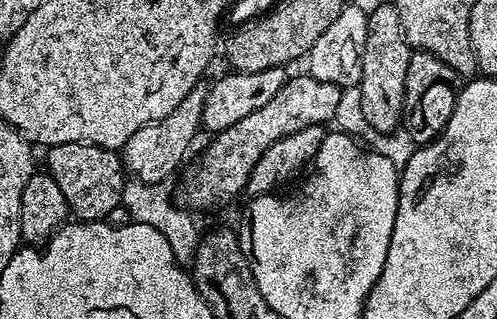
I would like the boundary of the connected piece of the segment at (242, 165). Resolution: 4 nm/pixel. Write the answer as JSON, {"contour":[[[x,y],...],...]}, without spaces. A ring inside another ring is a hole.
{"contour":[[[293,74],[286,85],[278,89],[274,101],[262,105],[262,109],[254,109],[254,113],[242,117],[242,121],[237,121],[235,125],[230,125],[230,129],[215,132],[213,139],[216,140],[201,153],[200,160],[188,172],[185,170],[179,176],[179,202],[188,209],[216,207],[219,203],[234,198],[239,191],[243,192],[248,186],[254,165],[258,165],[262,153],[266,153],[270,145],[282,141],[282,137],[298,133],[300,129],[310,129],[310,125],[324,127],[335,120],[341,90],[338,85],[330,85],[330,81],[318,81],[313,75]]]}

